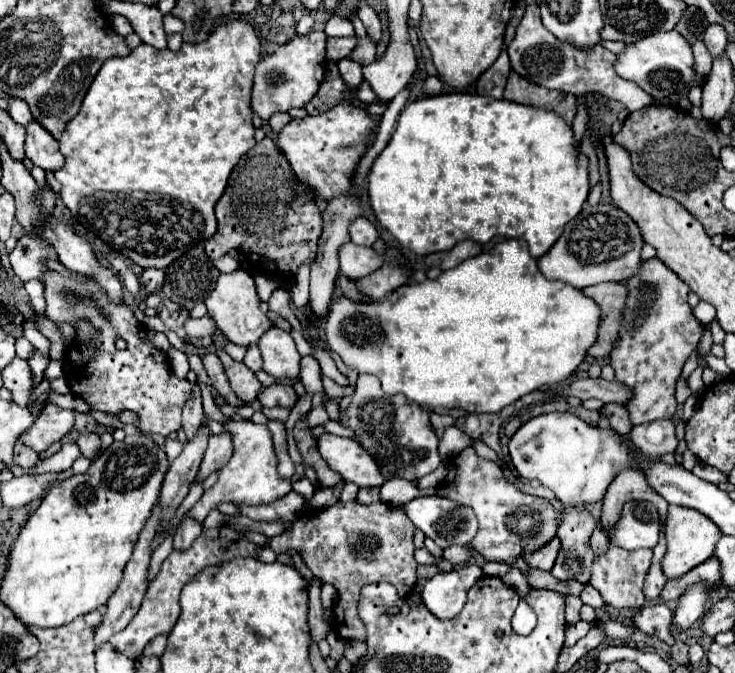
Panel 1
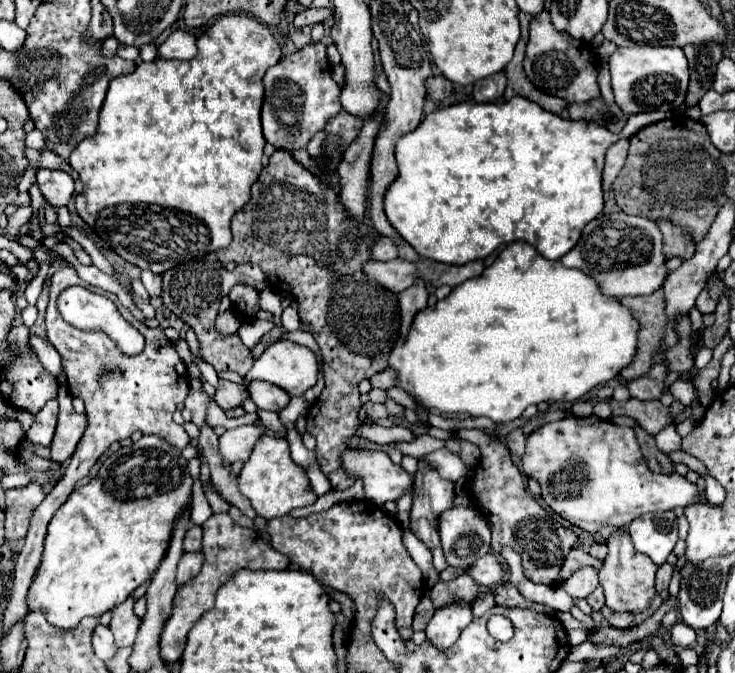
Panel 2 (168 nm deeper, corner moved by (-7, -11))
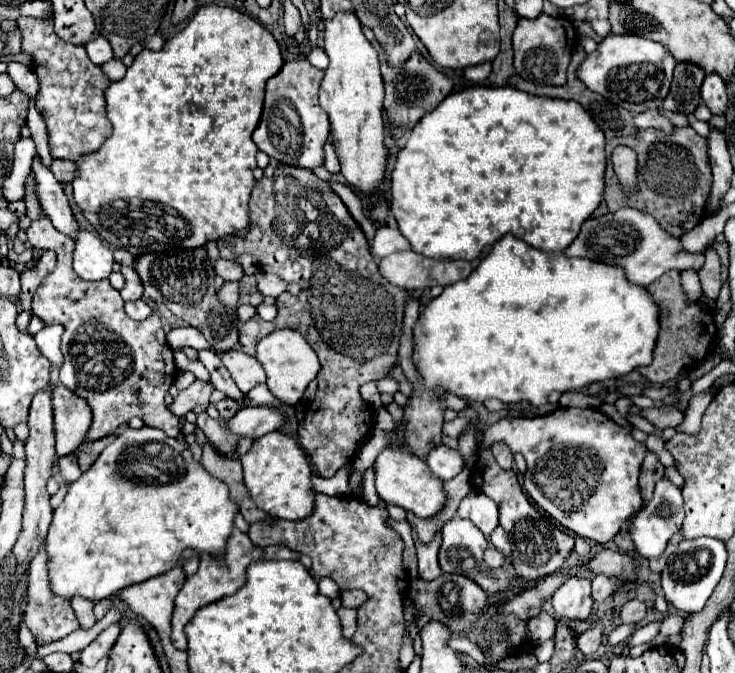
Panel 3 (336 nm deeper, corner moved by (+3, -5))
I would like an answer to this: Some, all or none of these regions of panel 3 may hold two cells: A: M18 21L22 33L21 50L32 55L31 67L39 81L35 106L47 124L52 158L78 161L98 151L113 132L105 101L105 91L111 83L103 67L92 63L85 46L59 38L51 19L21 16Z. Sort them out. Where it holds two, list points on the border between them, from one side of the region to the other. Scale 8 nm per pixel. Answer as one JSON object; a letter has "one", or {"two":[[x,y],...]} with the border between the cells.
{"A":"one"}

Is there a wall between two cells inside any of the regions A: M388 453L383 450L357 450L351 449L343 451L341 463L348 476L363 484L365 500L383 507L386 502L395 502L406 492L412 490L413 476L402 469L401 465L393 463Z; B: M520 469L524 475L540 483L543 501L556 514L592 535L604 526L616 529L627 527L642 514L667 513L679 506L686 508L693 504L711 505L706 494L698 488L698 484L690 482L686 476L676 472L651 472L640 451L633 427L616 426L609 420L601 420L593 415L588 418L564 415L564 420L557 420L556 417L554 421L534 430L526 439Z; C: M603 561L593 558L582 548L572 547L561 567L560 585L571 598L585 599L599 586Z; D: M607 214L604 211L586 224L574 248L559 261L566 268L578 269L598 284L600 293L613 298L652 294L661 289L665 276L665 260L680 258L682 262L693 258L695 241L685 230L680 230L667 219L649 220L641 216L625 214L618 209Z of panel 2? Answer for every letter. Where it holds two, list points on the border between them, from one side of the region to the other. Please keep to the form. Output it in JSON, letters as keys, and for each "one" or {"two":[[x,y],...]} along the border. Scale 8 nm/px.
{"A":"one","B":"one","C":{"two":[[598,571],[592,565],[586,564],[560,583]]},"D":{"two":[[655,221],[662,236],[662,252],[665,259]]}}

